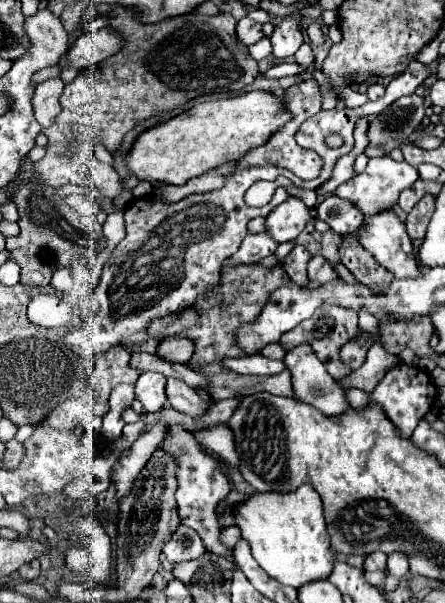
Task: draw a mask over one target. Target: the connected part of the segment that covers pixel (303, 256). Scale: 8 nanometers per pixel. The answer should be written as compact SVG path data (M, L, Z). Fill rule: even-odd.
M294 244L292 252L282 262L282 268L286 270L286 274L298 286L306 286L308 284L308 278L306 278L306 264L308 264L308 260L310 260L308 250L302 244Z

